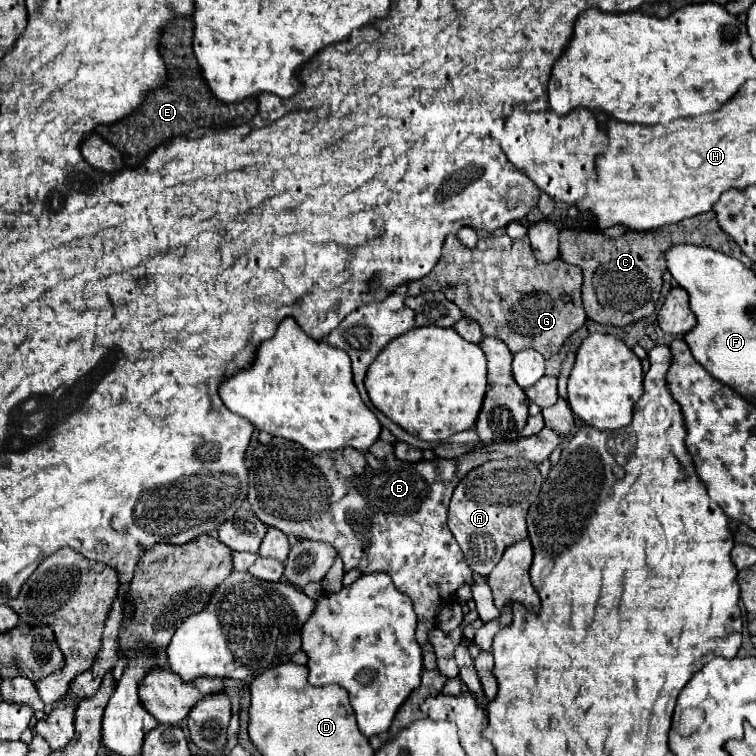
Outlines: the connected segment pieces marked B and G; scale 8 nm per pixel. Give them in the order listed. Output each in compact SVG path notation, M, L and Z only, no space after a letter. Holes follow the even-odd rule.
M543 428L531 438L519 438L513 442L493 442L487 448L473 450L461 456L461 462L447 458L403 462L395 454L385 456L385 460L371 456L371 452L357 452L355 448L341 448L337 452L309 452L297 442L285 438L273 438L271 444L257 444L247 452L249 470L249 492L247 502L253 514L265 524L279 528L285 534L297 538L315 538L333 544L345 564L345 570L361 568L369 572L385 572L393 578L399 592L413 600L417 614L417 640L421 646L427 644L427 630L435 626L435 612L441 604L451 602L451 596L461 584L473 584L473 572L465 564L461 548L447 528L447 508L451 494L459 480L473 468L481 466L485 460L501 460L507 456L527 458L535 464L549 458L549 454L563 442L563 438L551 430Z
M449 234L437 266L429 276L409 282L409 294L425 292L427 278L433 278L447 300L457 304L467 318L475 320L485 336L503 340L511 352L533 348L545 358L551 358L587 320L581 302L581 268L565 264L559 258L549 264L535 260L527 236L519 240L513 240L507 234L485 236L479 238L477 248L469 250L455 234ZM563 294L571 296L569 304L561 300Z

